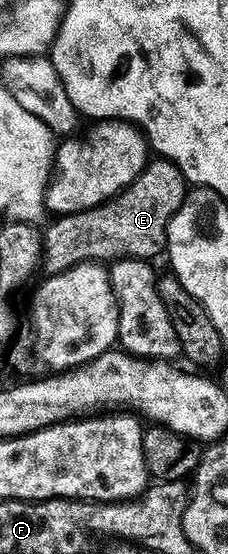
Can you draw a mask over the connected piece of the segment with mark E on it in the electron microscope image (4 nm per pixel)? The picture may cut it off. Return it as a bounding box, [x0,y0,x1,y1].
[42,158,188,274]

